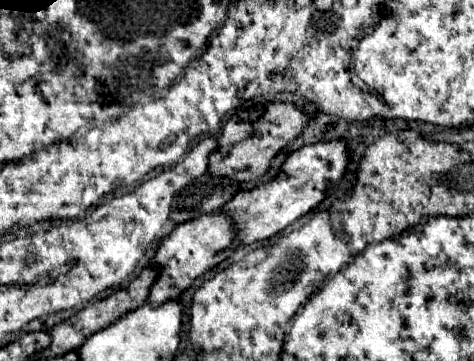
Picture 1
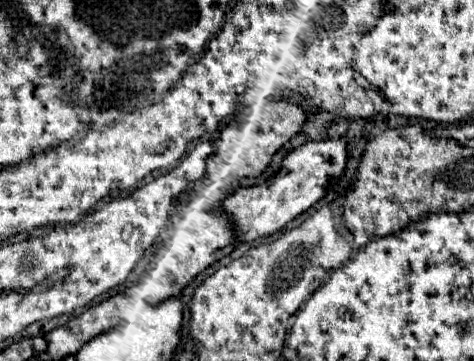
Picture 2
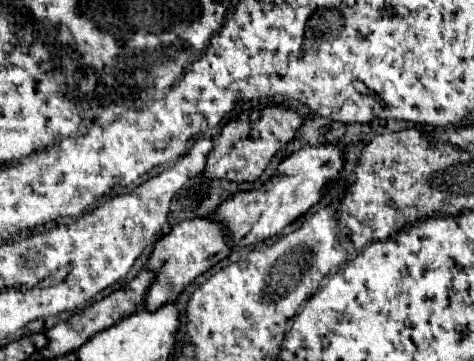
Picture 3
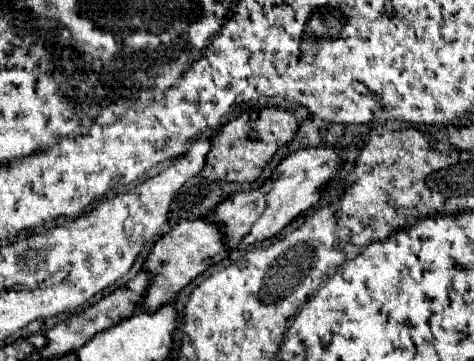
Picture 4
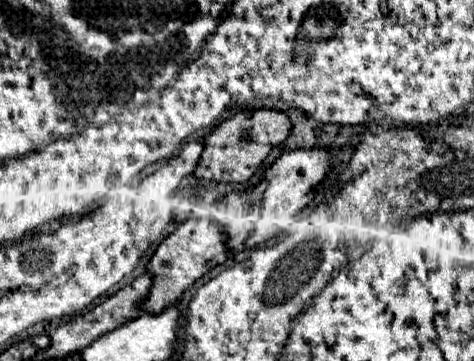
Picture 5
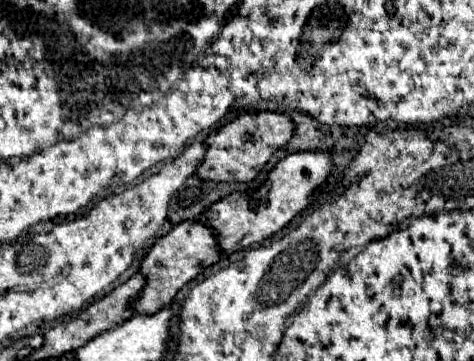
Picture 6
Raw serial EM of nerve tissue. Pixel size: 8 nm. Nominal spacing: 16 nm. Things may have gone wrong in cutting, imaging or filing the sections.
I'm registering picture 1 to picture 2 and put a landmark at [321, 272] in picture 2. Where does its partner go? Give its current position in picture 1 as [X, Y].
[319, 276]

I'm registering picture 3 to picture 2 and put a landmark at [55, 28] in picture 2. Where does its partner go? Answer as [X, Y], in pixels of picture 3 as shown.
[57, 24]

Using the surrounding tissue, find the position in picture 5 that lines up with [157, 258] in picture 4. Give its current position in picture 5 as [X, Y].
[162, 258]

